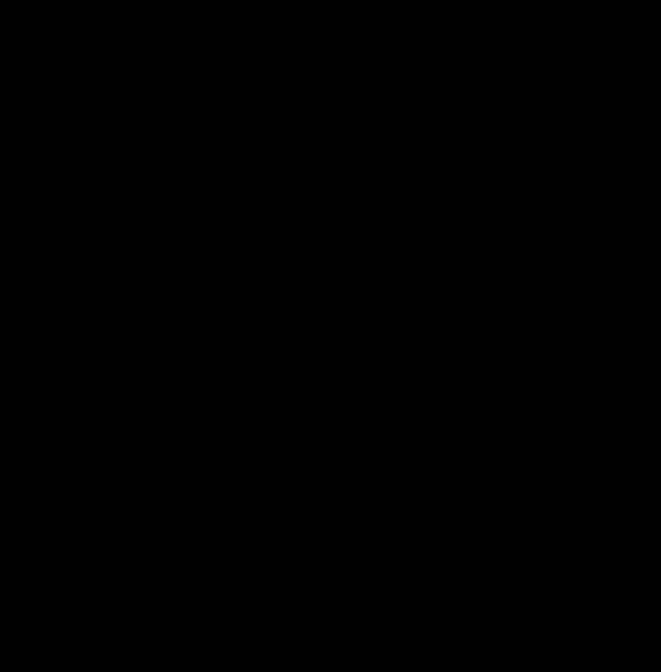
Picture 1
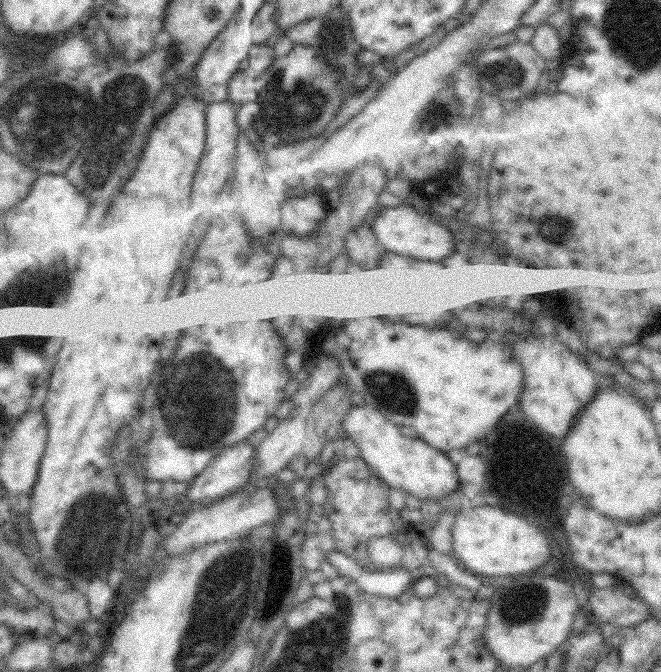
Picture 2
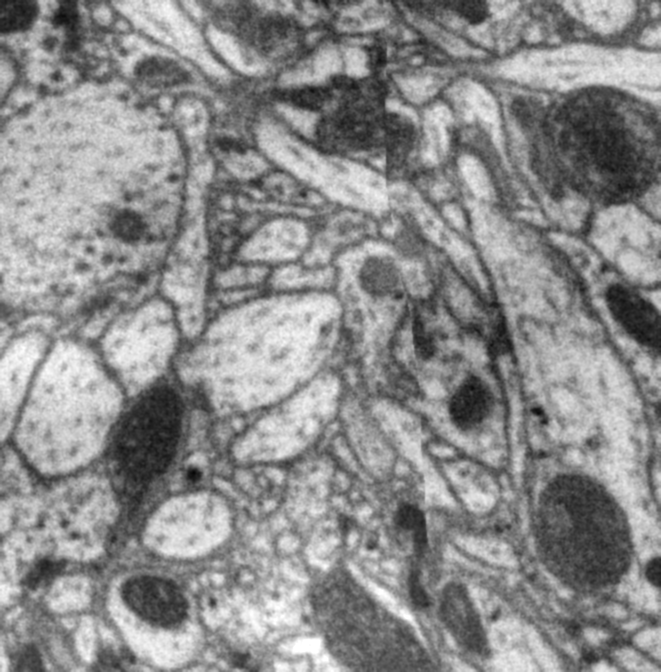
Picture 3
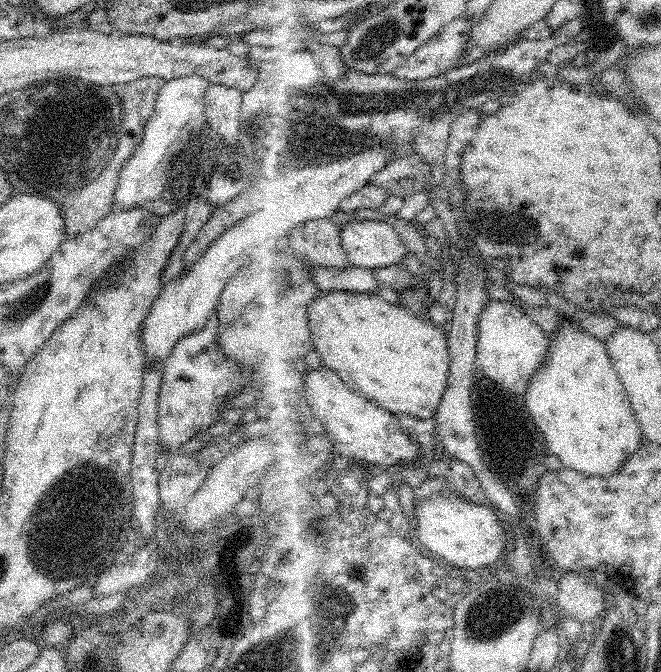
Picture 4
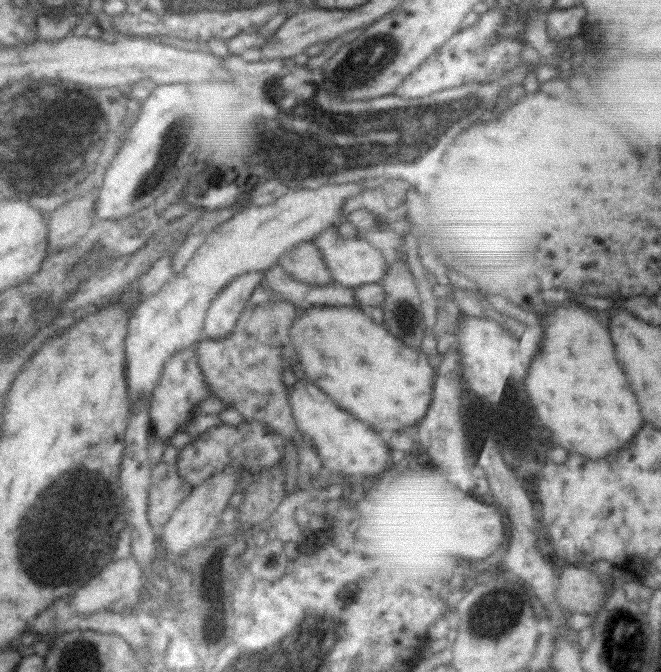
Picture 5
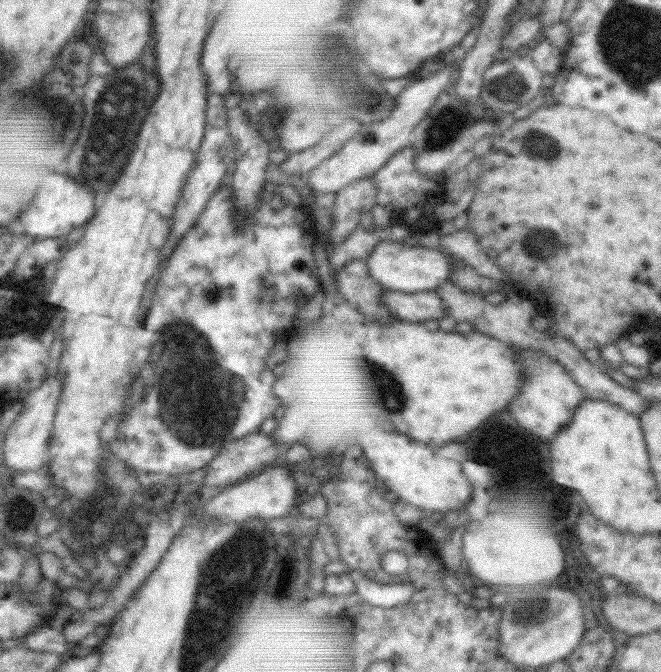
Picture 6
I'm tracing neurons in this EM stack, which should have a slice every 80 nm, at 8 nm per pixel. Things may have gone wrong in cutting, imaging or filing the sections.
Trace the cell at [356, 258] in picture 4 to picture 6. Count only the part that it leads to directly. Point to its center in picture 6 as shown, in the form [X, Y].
[401, 266]

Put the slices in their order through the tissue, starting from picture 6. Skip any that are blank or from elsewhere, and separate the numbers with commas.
6, 2, 3, 4, 5

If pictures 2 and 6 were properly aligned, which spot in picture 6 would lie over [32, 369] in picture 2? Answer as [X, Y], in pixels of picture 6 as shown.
[33, 354]

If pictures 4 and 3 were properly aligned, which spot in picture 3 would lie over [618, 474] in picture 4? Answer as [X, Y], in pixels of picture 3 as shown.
[41, 466]

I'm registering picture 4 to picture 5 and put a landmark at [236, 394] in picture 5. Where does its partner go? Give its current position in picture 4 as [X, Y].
[245, 389]

